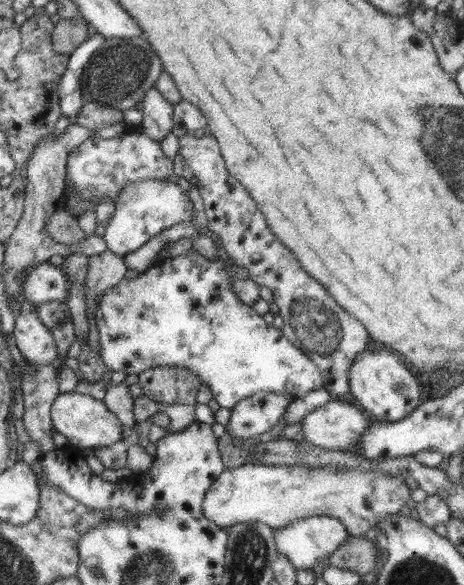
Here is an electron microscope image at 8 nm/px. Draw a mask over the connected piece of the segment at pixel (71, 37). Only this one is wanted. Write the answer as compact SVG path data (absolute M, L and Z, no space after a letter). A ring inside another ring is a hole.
M60 19L52 34L53 50L69 56L87 38L88 22L85 19Z

